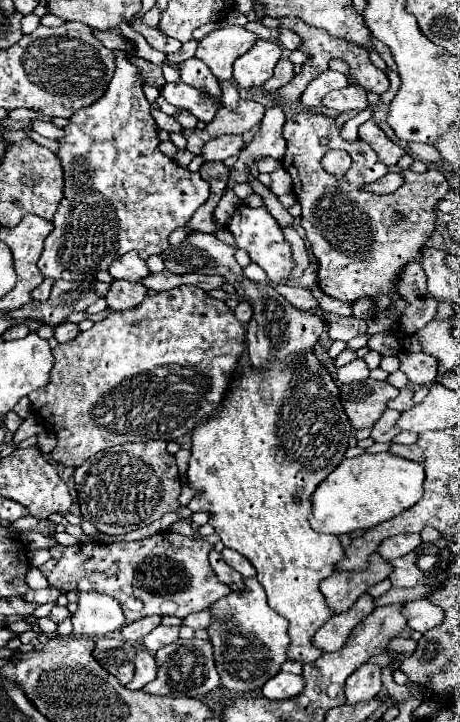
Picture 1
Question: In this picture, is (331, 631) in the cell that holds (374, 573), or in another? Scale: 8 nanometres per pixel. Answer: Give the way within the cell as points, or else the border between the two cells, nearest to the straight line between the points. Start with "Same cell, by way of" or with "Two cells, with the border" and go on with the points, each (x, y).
Two cells, with the border (334, 614), (339, 614), (343, 611), (346, 611), (347, 609), (350, 609), (365, 593), (368, 593)

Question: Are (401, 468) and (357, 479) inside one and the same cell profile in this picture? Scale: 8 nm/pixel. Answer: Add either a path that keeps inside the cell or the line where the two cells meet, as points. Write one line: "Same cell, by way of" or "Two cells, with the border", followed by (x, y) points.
Same cell, by way of (379, 481)

